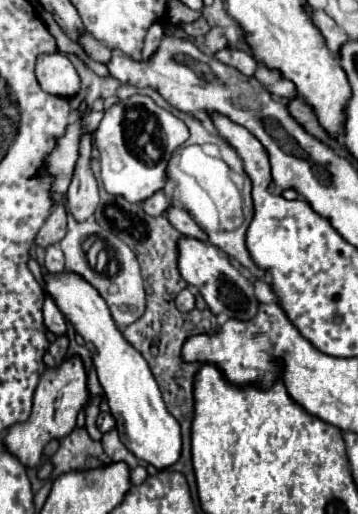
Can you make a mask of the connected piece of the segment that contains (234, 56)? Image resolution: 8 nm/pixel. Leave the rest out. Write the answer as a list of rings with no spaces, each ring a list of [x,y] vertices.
[[[236,49],[221,50],[215,54],[215,57],[223,63],[235,67],[248,77],[253,76],[258,65],[250,54]]]

